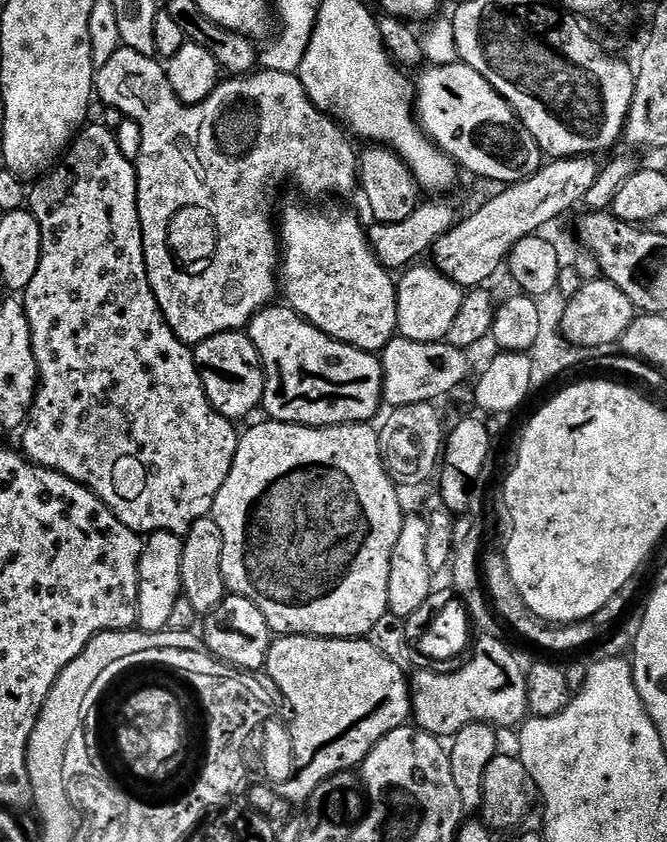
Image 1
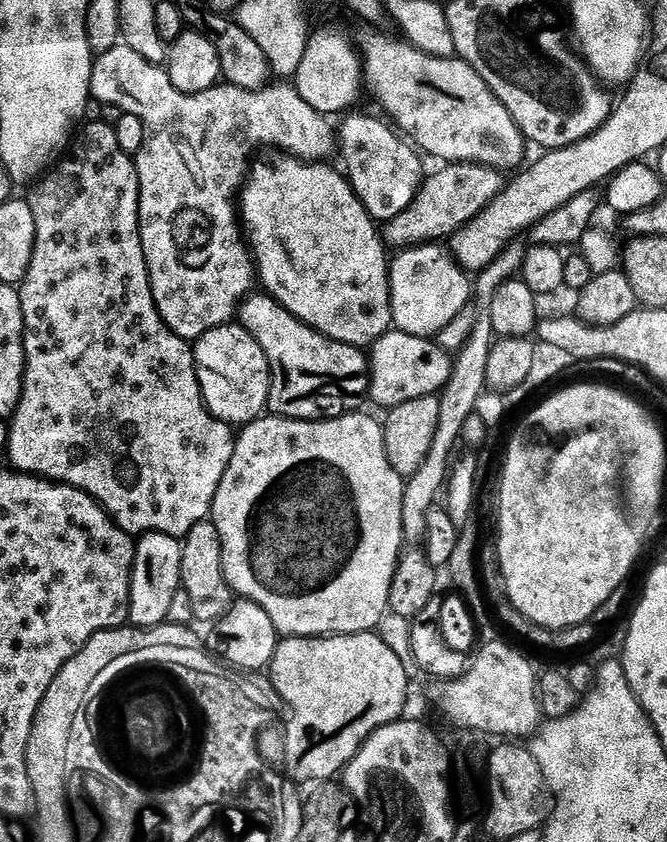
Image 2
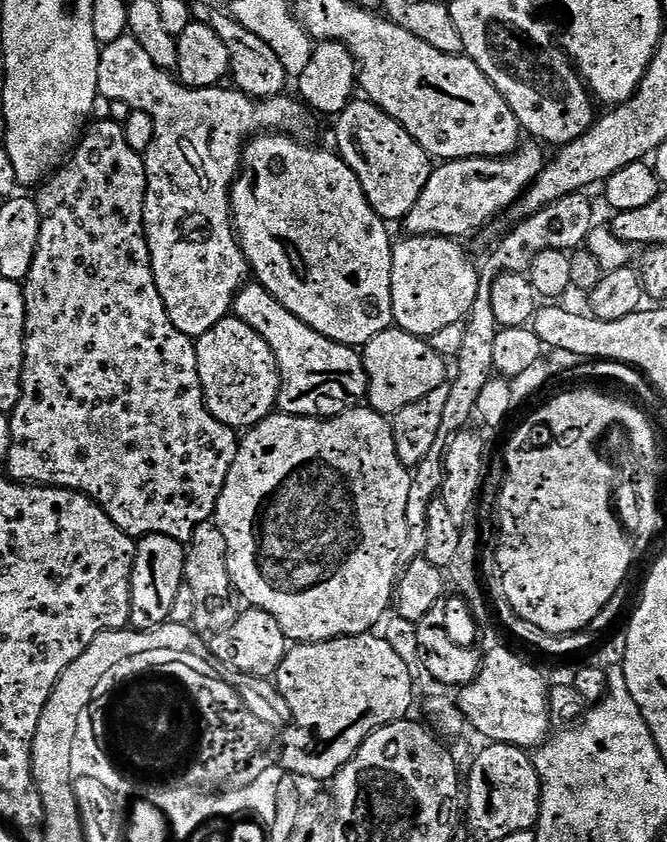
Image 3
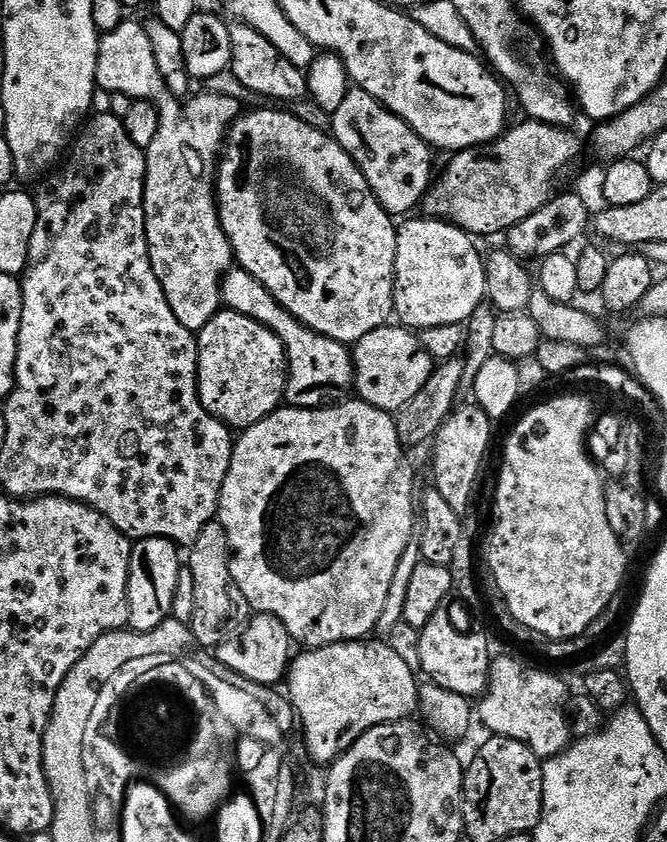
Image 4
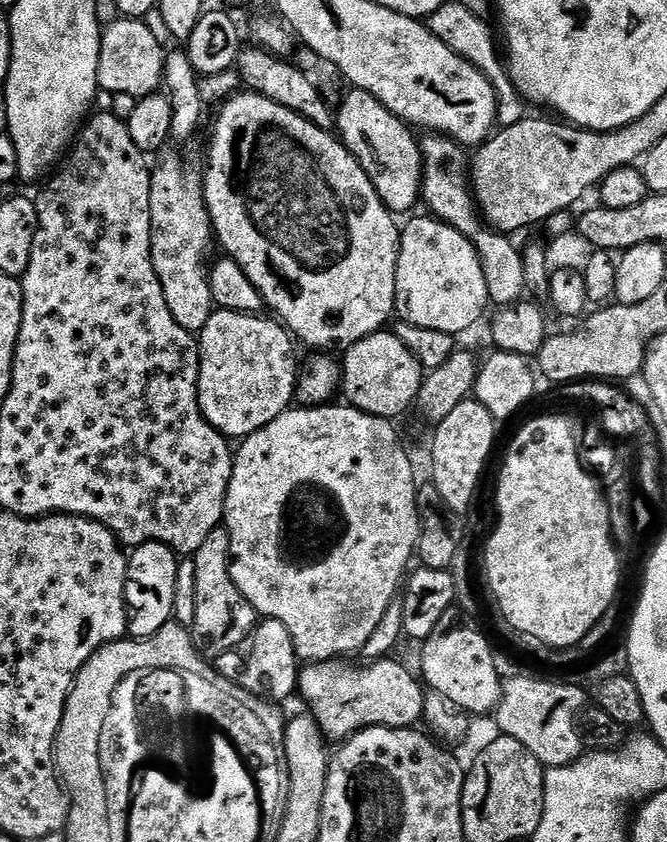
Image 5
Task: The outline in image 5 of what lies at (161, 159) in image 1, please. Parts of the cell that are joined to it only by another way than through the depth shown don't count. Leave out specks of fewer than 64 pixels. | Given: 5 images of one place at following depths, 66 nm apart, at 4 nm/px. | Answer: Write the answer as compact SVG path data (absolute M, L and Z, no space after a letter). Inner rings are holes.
M119 18L103 29L100 38L98 78L100 88L108 94L121 92L137 98L159 93L164 78L165 49L160 49L161 37L140 18ZM168 156L152 168L150 186L152 211L152 261L162 282L170 314L193 334L198 334L212 317L212 281L208 251L214 248L214 229L204 201L204 186L199 171L191 172L176 156Z

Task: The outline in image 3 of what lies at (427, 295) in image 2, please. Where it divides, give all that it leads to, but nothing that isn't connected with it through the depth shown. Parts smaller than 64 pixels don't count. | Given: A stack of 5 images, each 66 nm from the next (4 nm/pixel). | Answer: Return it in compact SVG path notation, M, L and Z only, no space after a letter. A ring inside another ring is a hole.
M411 236L392 249L392 318L395 327L430 338L446 326L467 321L478 298L481 273L476 273L459 239Z

